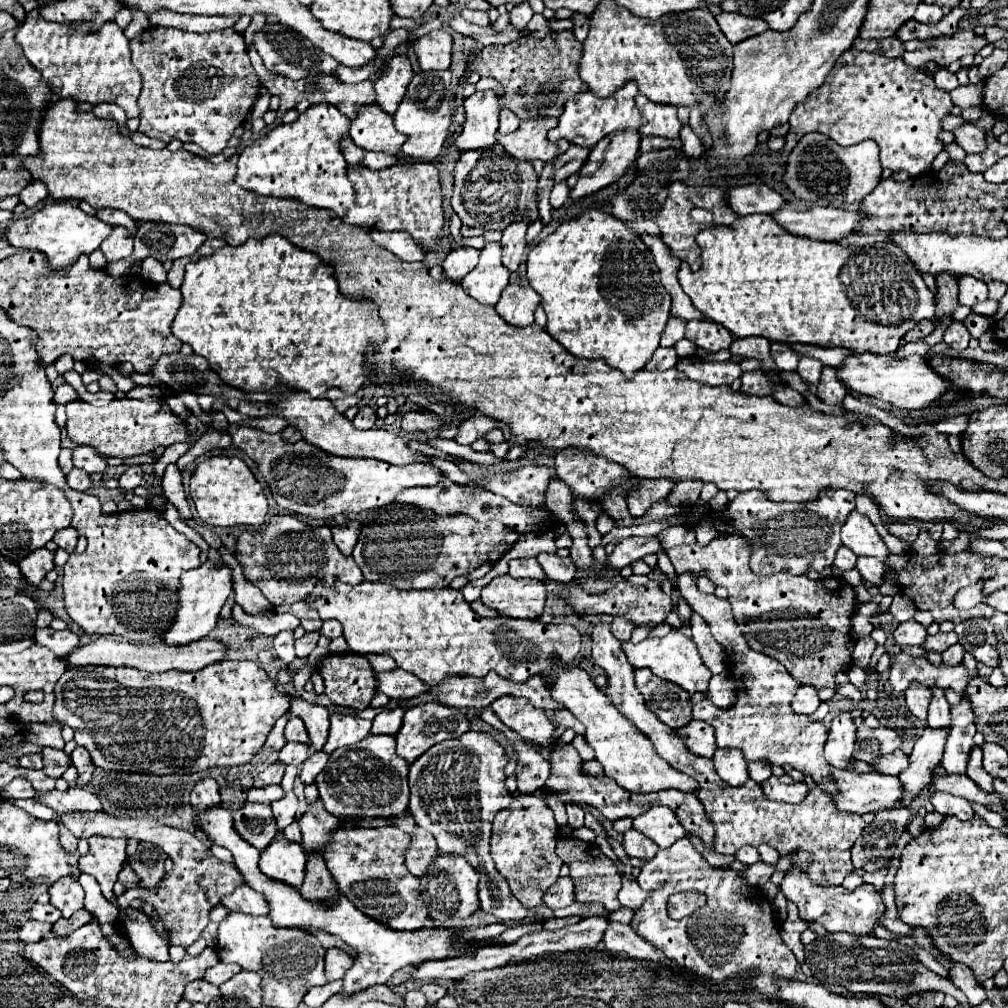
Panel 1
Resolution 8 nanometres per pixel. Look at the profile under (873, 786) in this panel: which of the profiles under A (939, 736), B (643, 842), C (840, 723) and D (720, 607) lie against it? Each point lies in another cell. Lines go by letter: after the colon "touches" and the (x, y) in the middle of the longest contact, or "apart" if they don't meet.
A: touches (902, 783)
B: apart
C: touches (842, 768)
D: touches (835, 783)

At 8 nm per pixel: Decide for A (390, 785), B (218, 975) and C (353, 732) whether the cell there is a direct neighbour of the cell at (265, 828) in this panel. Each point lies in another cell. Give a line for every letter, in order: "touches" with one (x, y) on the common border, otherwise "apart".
A: apart
B: apart
C: apart

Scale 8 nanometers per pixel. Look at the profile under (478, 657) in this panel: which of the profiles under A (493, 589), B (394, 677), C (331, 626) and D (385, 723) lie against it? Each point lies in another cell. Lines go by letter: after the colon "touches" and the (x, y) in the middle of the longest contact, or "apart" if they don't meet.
A: touches (517, 617)
B: touches (414, 675)
C: touches (338, 621)
D: apart

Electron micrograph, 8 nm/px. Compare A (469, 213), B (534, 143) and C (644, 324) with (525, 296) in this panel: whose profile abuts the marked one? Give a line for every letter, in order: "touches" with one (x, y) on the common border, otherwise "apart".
A: apart
B: apart
C: touches (535, 291)

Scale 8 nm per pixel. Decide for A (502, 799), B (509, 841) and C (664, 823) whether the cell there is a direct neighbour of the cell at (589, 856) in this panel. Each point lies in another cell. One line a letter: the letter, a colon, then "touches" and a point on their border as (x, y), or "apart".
A: apart
B: touches (557, 853)
C: apart

